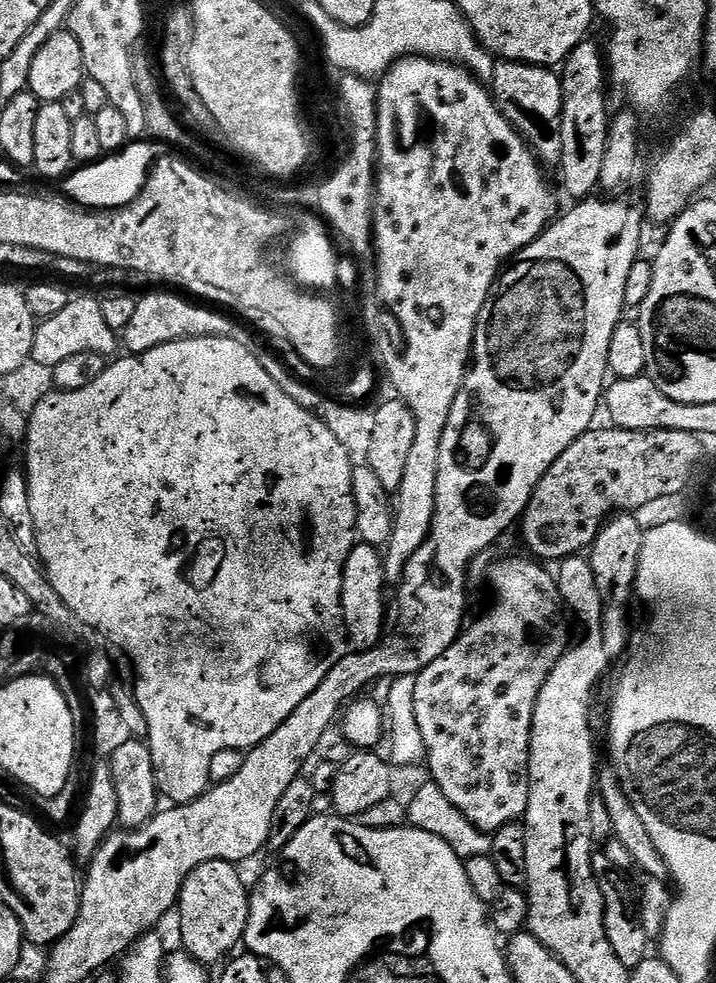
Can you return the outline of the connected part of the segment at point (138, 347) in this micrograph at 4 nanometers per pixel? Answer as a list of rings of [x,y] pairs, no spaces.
[[[152,292],[144,297],[141,295],[134,306],[130,323],[123,330],[123,347],[125,344],[129,353],[139,354],[154,350],[154,346],[162,346],[166,342],[187,340],[189,336],[239,337],[239,326],[234,321],[227,320],[223,311],[220,312],[211,312],[200,304],[191,304],[190,301],[183,300],[180,296],[171,296],[168,292]]]

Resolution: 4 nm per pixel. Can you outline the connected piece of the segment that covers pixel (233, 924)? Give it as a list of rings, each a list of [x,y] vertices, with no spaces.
[[[230,860],[206,862],[185,878],[180,891],[180,940],[184,943],[181,945],[183,951],[205,966],[212,966],[215,960],[223,961],[229,954],[235,953],[244,938],[248,925],[250,888],[244,885],[236,868],[239,867]]]

